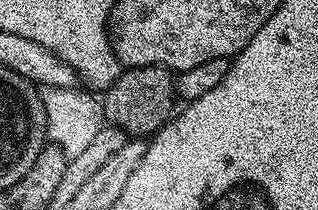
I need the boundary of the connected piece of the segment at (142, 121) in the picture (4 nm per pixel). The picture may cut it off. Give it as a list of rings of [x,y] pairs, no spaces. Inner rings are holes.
[[[153,64],[119,71],[116,82],[105,89],[100,103],[107,125],[119,128],[130,138],[150,138],[161,130],[167,120],[171,119],[175,111],[174,100],[176,101],[175,73],[169,68]]]

